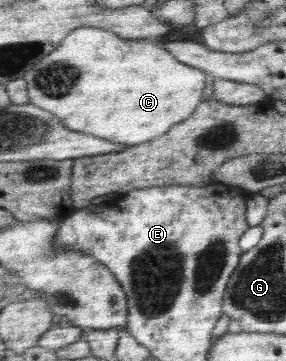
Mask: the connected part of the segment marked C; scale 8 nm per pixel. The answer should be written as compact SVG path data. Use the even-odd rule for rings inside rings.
M81 27L23 77L29 103L55 114L73 131L128 147L152 141L197 109L208 78L161 47L161 43L124 39L105 29Z

